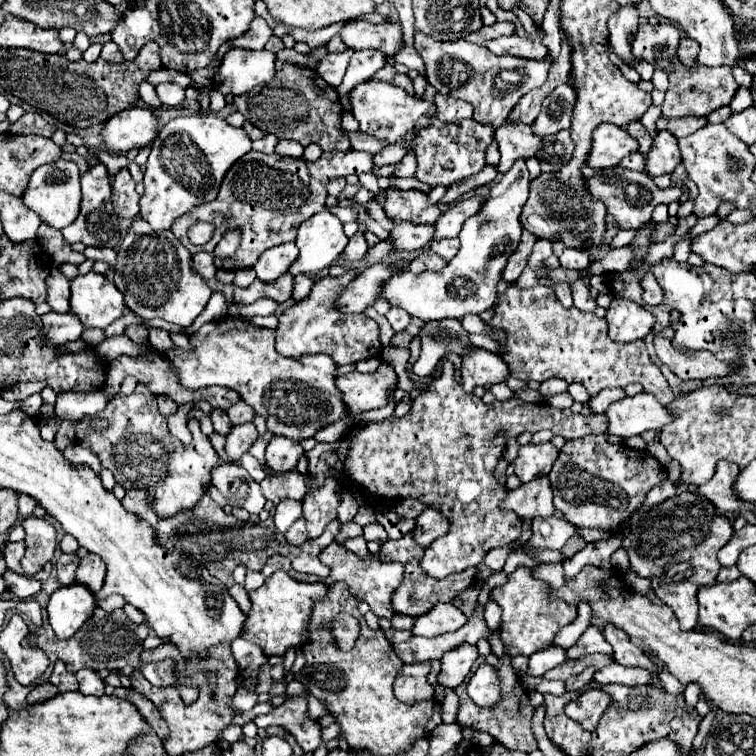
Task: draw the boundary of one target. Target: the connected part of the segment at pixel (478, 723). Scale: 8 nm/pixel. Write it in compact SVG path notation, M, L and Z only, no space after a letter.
M489 655L485 657L485 661L489 665L497 665L499 667L499 679L501 679L501 687L503 687L503 699L499 701L499 705L495 705L493 709L485 709L485 707L479 707L475 705L469 695L467 695L467 681L461 683L455 693L459 695L459 713L457 713L457 725L463 727L463 729L473 729L473 731L485 731L489 735L493 735L493 739L501 745L505 745L507 749L511 751L525 751L525 753L531 753L537 749L537 741L531 733L531 717L533 717L533 707L529 705L529 695L521 689L521 683L519 683L519 677L515 673L515 669L511 667L511 657L505 655L505 657L495 657L495 655Z

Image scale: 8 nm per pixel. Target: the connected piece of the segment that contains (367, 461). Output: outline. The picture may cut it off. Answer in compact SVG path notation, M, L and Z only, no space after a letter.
M445 361L441 377L431 383L429 391L413 399L411 411L407 415L403 417L391 415L379 423L371 421L361 429L359 425L355 425L343 439L335 443L317 443L311 451L307 451L305 457L309 461L309 475L313 477L313 483L309 487L319 489L323 487L325 479L331 477L331 473L335 479L339 479L343 471L345 477L353 481L353 485L365 489L373 497L379 497L379 501L383 503L393 503L397 501L397 497L413 497L423 501L425 505L431 505L433 509L439 509L439 513L449 519L451 529L425 549L421 567L427 575L443 579L451 573L465 571L467 567L477 567L491 549L509 545L515 539L519 539L521 519L513 511L499 509L499 503L507 495L507 489L503 489L493 479L493 471L505 451L509 437L519 437L523 431L537 433L541 429L549 429L553 431L553 435L561 435L565 439L579 439L585 435L605 433L607 417L581 415L573 413L571 409L553 409L547 403L525 403L517 397L485 405L479 397L475 397L473 393L465 393L461 385L453 381L453 363Z

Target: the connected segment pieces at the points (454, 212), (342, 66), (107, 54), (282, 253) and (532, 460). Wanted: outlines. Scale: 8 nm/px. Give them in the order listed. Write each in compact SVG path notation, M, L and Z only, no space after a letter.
M473 195L473 197L469 197L469 199L457 201L449 211L445 211L445 213L437 219L437 223L435 223L437 231L435 231L435 237L433 237L431 241L445 239L445 237L457 237L459 231L463 229L463 223L465 223L471 215L477 215L477 213L481 211L483 203L485 203L485 197L479 197L479 195Z
M347 49L345 53L341 55L325 55L323 61L319 63L317 67L317 73L331 85L331 87L339 87L341 81L343 81L343 75L347 71L347 65L349 65L349 59L355 51L353 49Z
M107 41L107 43L103 45L101 57L103 57L105 61L109 61L109 63L121 63L121 61L123 61L121 51L119 51L119 47L117 47L113 41Z
M283 243L279 247L271 247L271 251L265 251L257 265L255 265L255 271L257 271L257 277L265 283L271 283L275 281L279 275L287 273L289 265L297 259L297 245L295 243Z
M541 443L541 445L525 445L519 449L519 455L513 463L515 475L519 477L521 483L529 483L531 479L539 479L543 475L549 475L553 461L557 459L557 449L551 443Z

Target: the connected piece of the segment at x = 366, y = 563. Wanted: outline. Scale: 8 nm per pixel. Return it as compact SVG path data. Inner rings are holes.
M335 541L321 551L321 561L331 567L331 575L327 579L323 579L325 583L343 581L343 583L347 583L351 595L355 595L355 599L367 601L371 611L377 613L379 617L391 619L395 615L395 611L391 607L391 595L399 587L399 583L403 581L403 565L401 563L385 563L377 555L363 559L363 557L347 551L343 545L339 545Z

